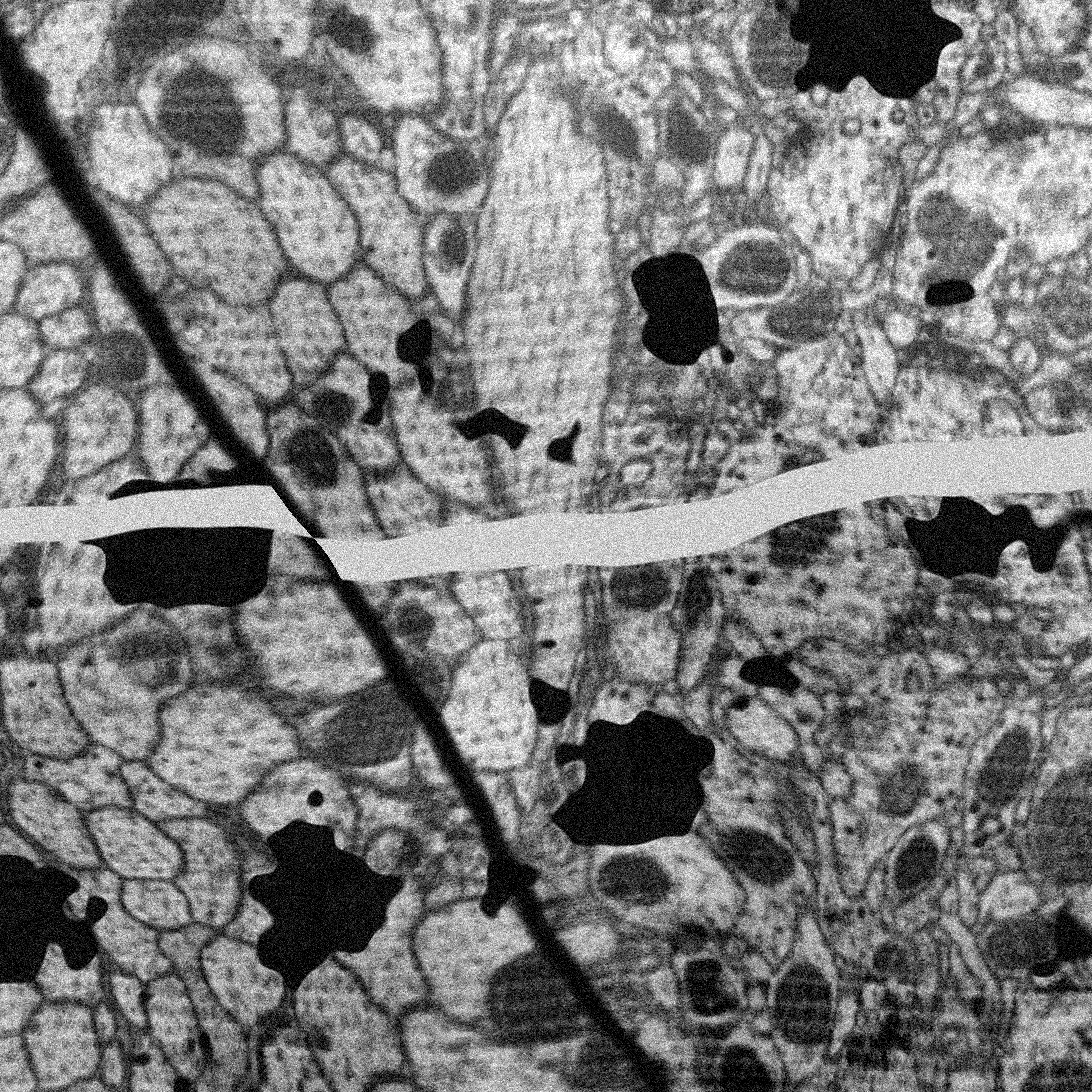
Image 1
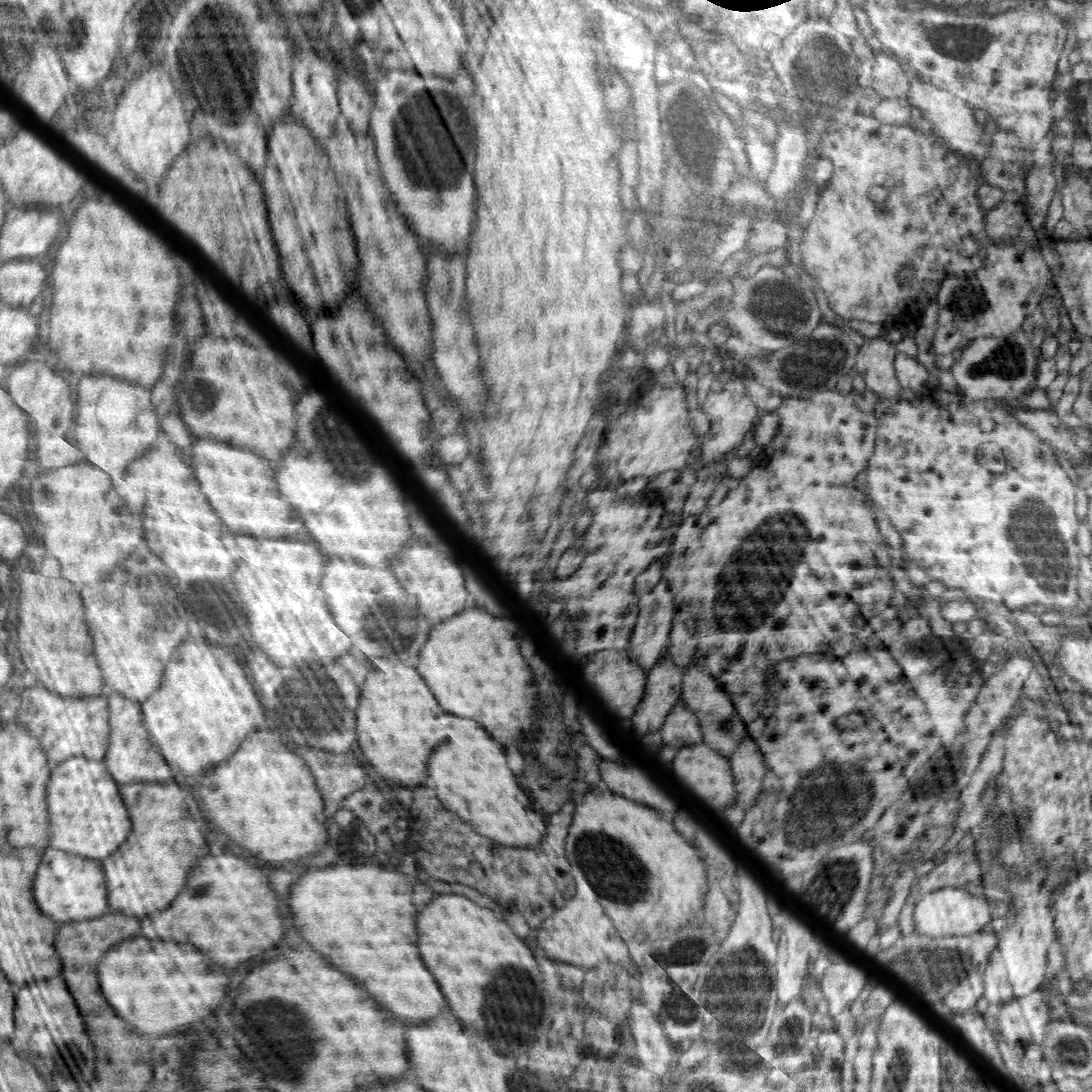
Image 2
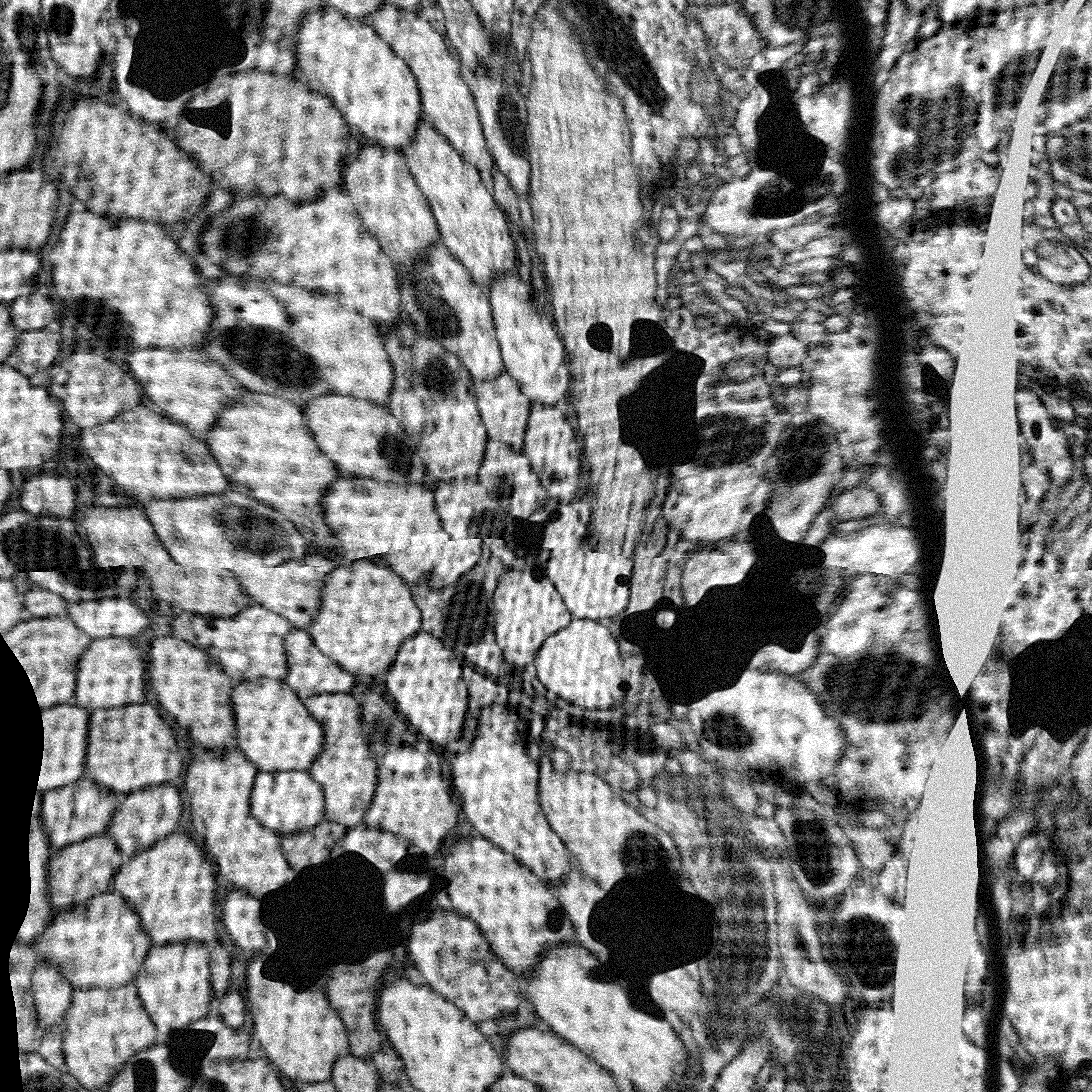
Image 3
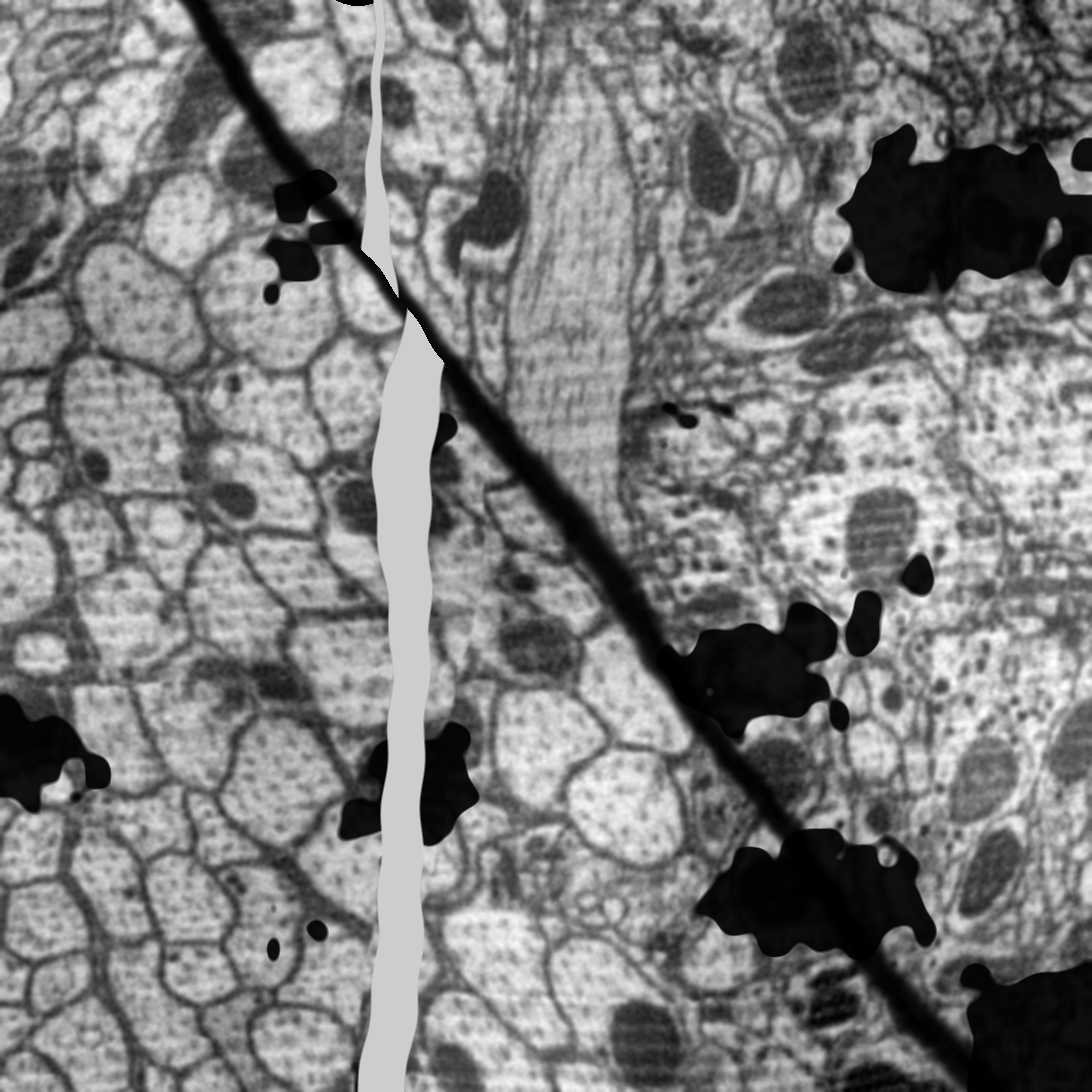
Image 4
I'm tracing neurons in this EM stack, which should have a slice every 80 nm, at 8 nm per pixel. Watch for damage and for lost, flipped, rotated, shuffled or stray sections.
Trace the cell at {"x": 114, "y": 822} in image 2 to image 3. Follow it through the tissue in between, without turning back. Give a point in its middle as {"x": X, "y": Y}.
{"x": 276, "y": 733}

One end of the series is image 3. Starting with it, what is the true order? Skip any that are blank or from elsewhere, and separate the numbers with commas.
3, 1, 4, 2

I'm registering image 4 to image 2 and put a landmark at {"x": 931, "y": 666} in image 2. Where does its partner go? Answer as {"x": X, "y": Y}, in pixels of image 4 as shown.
{"x": 1044, "y": 628}

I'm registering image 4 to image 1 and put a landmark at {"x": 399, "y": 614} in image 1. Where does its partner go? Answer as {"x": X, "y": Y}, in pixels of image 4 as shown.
{"x": 502, "y": 574}

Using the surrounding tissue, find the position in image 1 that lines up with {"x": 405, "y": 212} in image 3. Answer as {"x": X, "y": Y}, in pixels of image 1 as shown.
{"x": 309, "y": 323}

